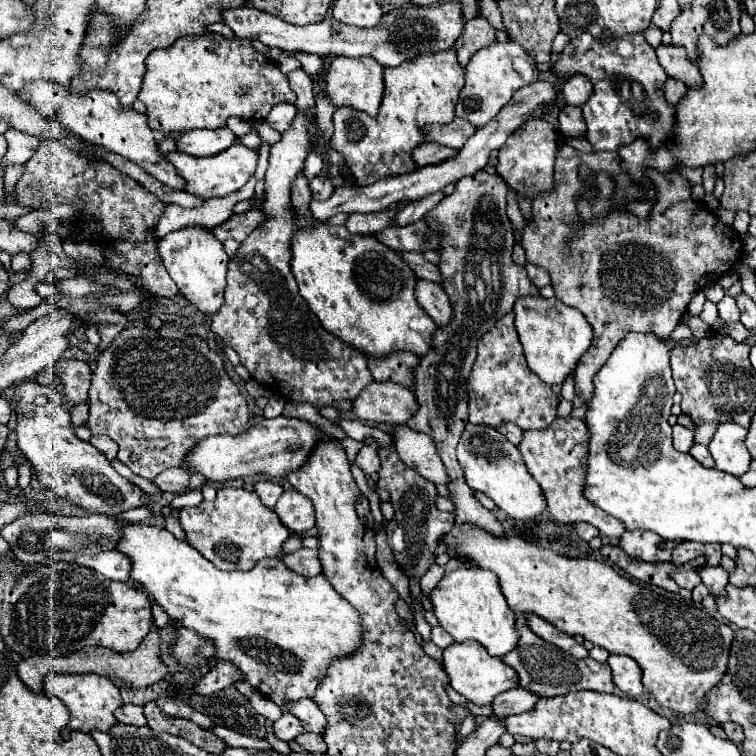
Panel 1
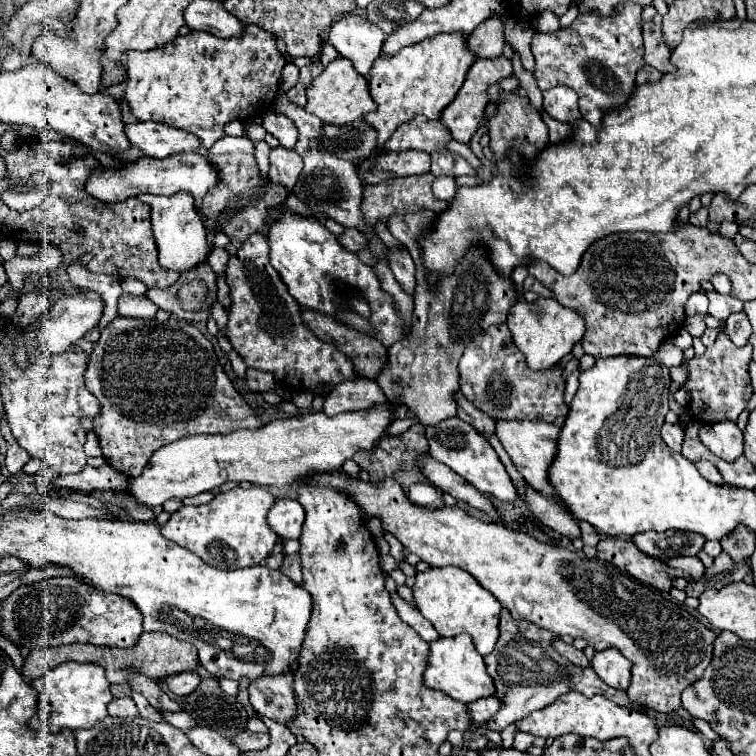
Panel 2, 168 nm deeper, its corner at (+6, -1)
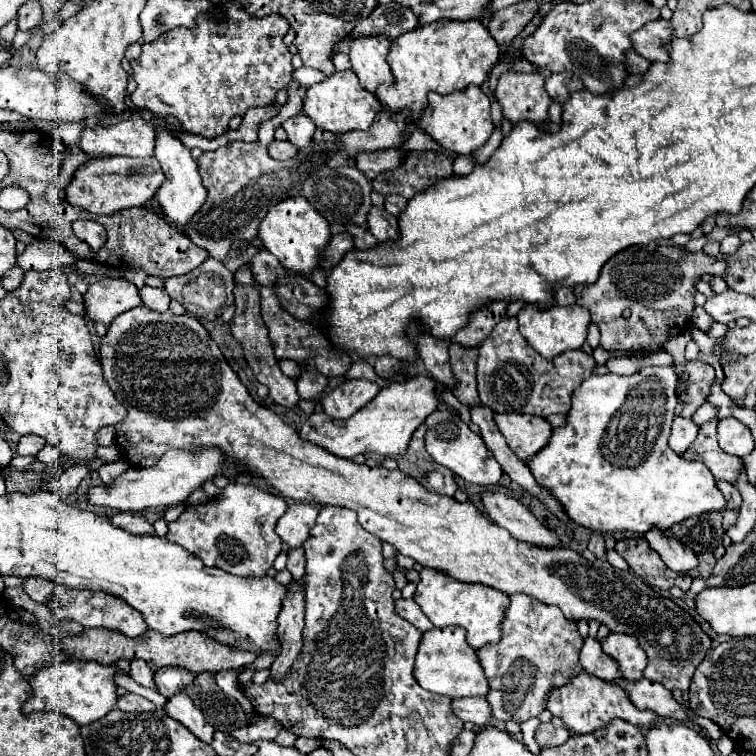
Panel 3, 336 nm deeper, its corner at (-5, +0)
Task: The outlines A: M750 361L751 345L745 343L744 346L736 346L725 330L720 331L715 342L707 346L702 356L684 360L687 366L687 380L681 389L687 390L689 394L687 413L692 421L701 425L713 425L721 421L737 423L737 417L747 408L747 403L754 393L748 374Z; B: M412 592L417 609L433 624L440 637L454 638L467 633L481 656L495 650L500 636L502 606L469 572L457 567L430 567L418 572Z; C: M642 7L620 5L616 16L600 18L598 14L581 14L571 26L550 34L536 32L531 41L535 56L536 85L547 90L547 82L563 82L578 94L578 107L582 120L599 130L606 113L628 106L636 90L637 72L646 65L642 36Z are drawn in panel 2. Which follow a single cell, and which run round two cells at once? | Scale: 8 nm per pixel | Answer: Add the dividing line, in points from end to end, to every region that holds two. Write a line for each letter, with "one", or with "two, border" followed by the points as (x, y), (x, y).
A: one
B: one
C: one

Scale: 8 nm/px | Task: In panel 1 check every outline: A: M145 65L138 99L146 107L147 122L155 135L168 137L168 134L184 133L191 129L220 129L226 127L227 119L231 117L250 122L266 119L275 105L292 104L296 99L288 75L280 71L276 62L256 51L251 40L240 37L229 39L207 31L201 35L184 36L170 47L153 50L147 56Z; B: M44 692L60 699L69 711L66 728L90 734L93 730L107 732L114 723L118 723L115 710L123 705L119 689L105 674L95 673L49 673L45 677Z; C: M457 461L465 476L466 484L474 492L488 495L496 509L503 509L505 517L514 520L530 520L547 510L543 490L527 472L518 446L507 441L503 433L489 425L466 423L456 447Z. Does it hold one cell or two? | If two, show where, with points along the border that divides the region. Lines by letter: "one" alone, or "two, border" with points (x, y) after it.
A: one
B: one
C: one

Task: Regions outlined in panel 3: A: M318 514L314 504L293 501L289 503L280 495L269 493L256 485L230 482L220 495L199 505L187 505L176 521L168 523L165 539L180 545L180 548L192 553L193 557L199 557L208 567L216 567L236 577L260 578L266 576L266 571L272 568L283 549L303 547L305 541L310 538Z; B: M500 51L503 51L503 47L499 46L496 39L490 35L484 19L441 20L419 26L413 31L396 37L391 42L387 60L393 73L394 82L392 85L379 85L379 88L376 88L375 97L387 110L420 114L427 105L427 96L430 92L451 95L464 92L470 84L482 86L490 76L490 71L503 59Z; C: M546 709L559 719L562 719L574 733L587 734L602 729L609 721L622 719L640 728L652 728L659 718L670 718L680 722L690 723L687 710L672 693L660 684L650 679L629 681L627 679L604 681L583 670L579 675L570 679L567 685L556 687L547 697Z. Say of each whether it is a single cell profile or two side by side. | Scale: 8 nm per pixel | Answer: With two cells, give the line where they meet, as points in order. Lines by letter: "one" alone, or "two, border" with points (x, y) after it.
A: two, border (289, 503), (274, 527), (275, 533), (281, 540), (284, 548)
B: one
C: two, border (613, 682), (619, 684), (624, 689), (629, 699), (638, 708), (649, 709), (657, 716)

